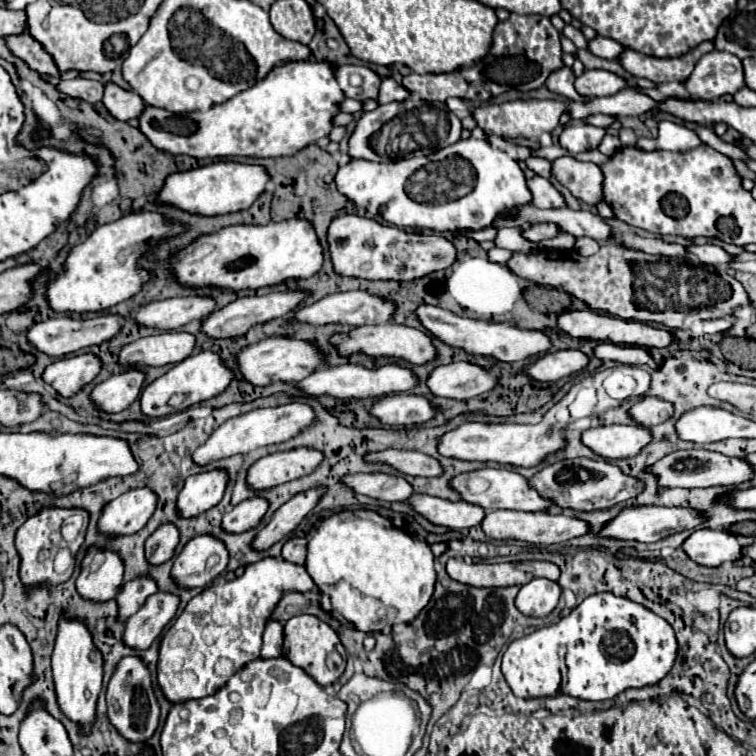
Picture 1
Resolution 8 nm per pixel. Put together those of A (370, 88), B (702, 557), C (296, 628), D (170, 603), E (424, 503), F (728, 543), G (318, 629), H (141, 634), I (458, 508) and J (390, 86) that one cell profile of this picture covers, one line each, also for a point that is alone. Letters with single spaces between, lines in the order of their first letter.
A
B F
C G
D H
E I
J

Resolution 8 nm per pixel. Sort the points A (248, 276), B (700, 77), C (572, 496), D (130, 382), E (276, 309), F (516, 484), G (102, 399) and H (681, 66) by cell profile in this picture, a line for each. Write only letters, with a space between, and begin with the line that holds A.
A
B
C
D G
E
F
H

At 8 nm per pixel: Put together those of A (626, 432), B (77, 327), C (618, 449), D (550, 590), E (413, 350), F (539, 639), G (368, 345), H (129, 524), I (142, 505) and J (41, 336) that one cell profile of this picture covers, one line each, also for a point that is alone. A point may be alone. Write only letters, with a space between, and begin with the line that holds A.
A C
B J
D
E G
F
H I

